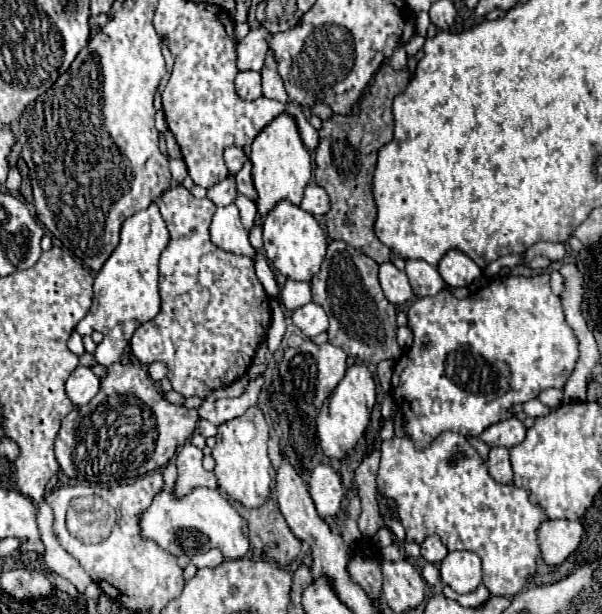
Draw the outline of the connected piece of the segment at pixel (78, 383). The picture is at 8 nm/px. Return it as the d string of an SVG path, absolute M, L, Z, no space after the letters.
M76 367L66 381L66 393L76 407L90 403L90 399L98 393L98 389L100 379L86 367Z

